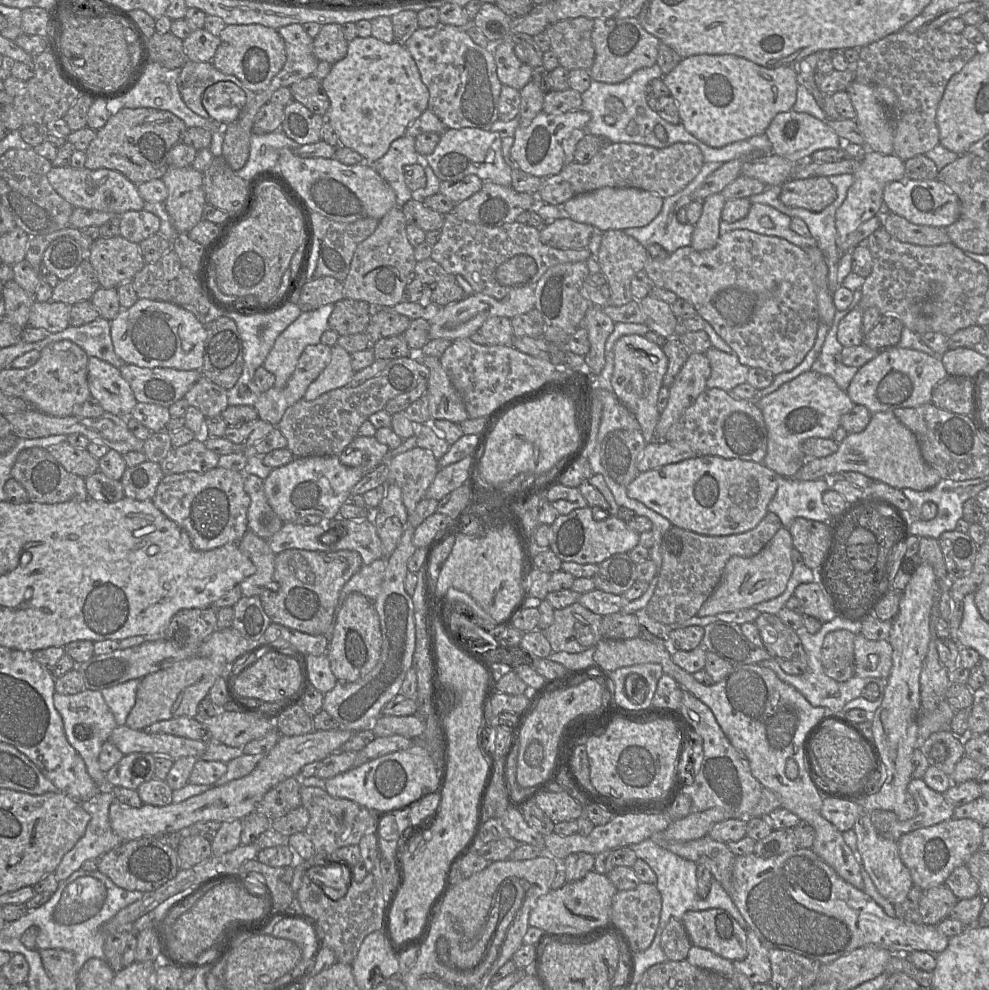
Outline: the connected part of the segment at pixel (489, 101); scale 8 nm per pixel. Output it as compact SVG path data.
M442 23L430 28L419 27L404 47L429 91L427 109L438 116L447 128L487 131L499 120L502 83L497 76L493 53L475 44L465 29Z

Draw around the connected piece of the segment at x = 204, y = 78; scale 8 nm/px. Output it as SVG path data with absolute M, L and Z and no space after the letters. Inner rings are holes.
M187 61L180 69L178 88L183 101L189 109L215 123L217 119L205 110L201 100L206 88L220 81L229 81L239 87L246 97L245 106L249 106L256 95L235 76L226 75L218 71L212 62Z

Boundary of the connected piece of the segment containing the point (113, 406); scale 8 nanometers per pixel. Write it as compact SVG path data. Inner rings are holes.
M96 357L88 358L88 386L105 412L119 417L129 417L138 402L120 369Z

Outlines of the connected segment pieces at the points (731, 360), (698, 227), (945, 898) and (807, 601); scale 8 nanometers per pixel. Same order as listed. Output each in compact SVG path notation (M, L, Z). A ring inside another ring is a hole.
M712 346L704 355L711 368L706 382L707 388L729 392L737 385L747 382L749 367L741 364L736 354L724 353Z
M721 193L713 194L702 202L702 213L693 226L691 246L697 251L713 248L721 233L721 213L726 200Z
M945 884L922 890L919 899L919 913L923 923L937 925L943 919L948 918L958 900Z
M802 583L794 590L803 614L817 618L821 623L838 616L838 606L833 594L821 583Z

